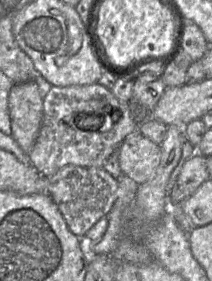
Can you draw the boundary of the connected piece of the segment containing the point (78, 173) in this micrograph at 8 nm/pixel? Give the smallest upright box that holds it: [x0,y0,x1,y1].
[45,164,118,236]

